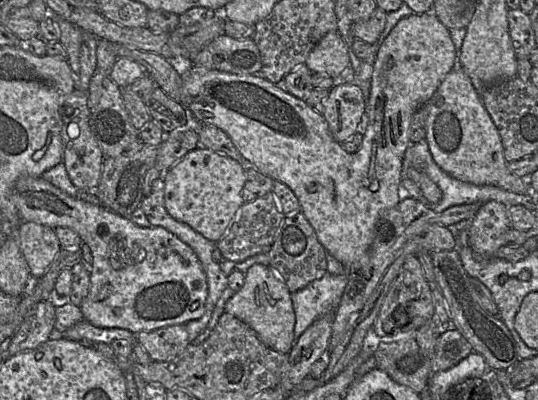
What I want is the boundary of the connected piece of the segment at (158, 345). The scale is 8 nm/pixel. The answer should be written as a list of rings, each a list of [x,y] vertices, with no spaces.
[[[175,324],[153,331],[141,331],[136,334],[152,361],[164,362],[173,359],[191,343],[184,324]]]

